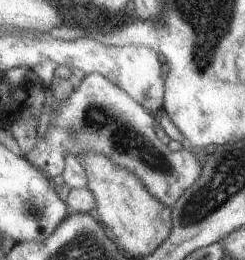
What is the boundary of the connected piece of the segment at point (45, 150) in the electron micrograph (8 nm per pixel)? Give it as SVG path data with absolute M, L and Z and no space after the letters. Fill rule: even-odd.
M92 73L77 82L73 93L62 103L51 118L45 139L37 137L36 147L27 154L27 159L42 168L52 178L62 175L65 155L81 156L91 152L108 155L117 165L135 172L144 186L161 203L172 207L175 202L198 181L202 175L202 165L198 157L183 149L173 153L155 135L155 118L143 104L130 96L118 84L106 76ZM157 145L157 147L143 147Z

